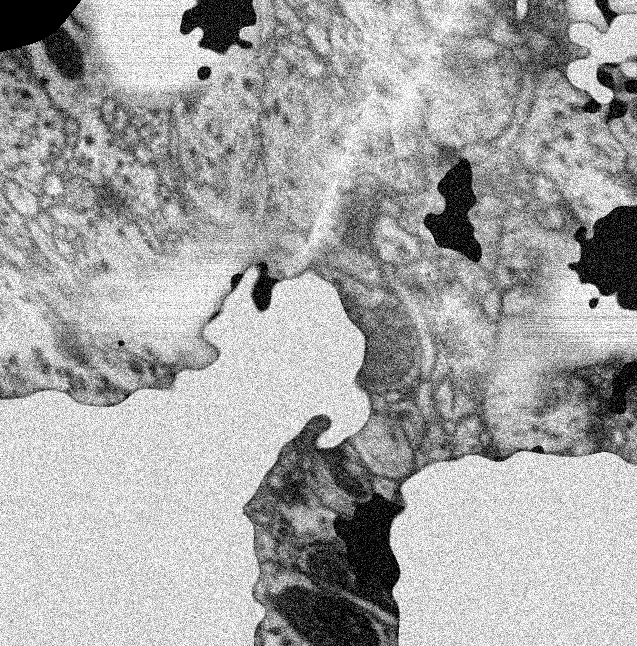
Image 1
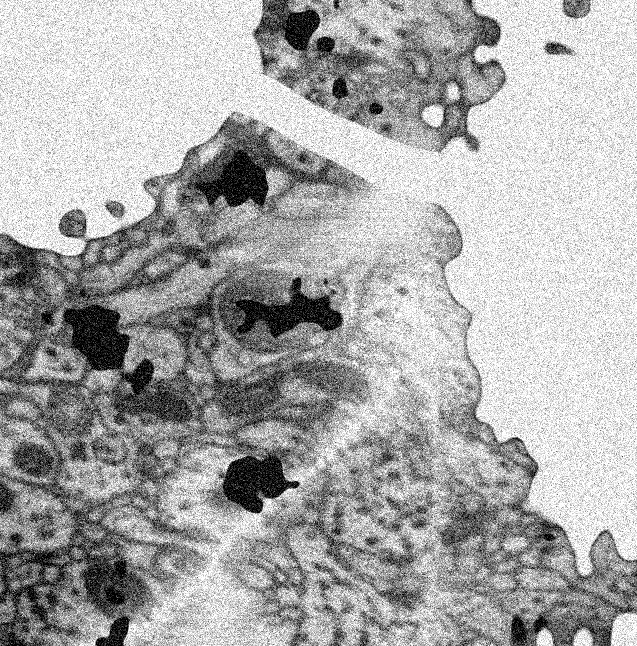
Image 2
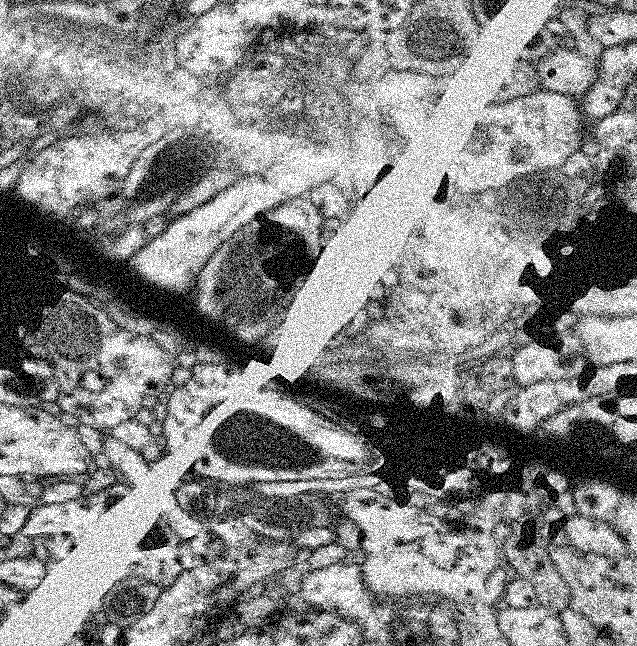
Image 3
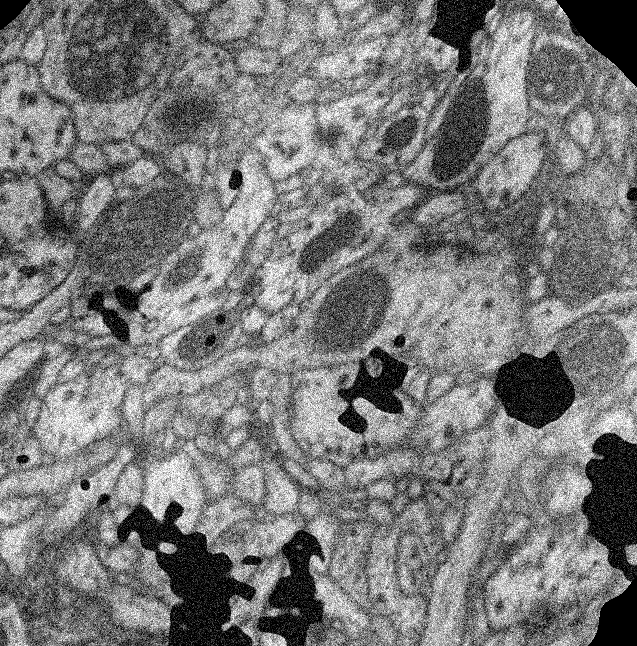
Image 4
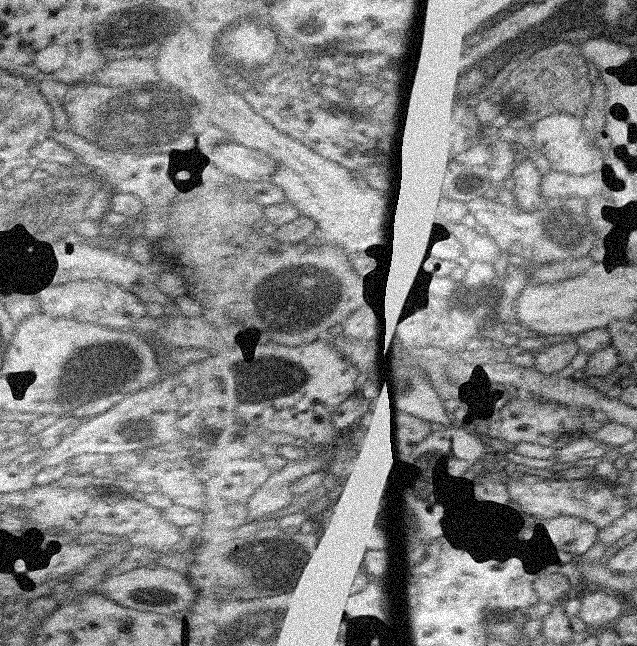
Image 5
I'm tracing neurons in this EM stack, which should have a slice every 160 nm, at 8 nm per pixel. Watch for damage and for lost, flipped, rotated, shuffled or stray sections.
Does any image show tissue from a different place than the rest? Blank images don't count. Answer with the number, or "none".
none

